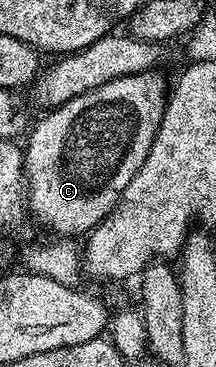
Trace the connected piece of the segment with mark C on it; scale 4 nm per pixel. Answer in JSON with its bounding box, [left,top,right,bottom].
[23,69,166,235]

